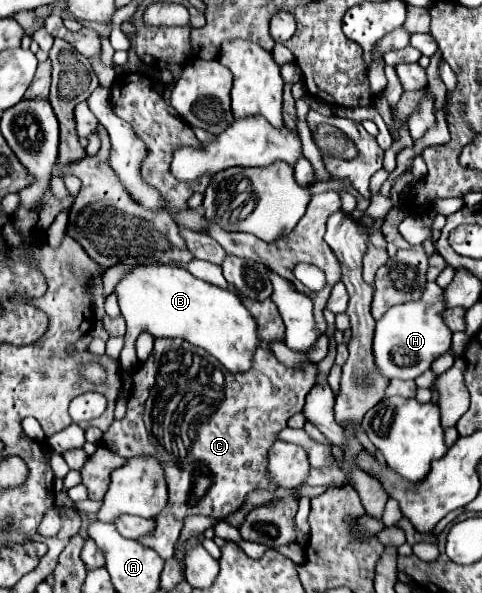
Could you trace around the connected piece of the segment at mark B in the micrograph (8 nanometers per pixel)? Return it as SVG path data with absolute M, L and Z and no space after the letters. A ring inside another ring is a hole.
M142 266L134 268L116 286L120 312L128 324L126 342L120 354L120 367L132 372L138 363L135 350L136 338L140 332L150 332L154 338L184 338L194 346L208 350L216 360L228 368L228 372L248 372L252 368L252 356L260 346L258 324L254 316L246 310L240 296L232 290L218 288L184 268L176 266Z

